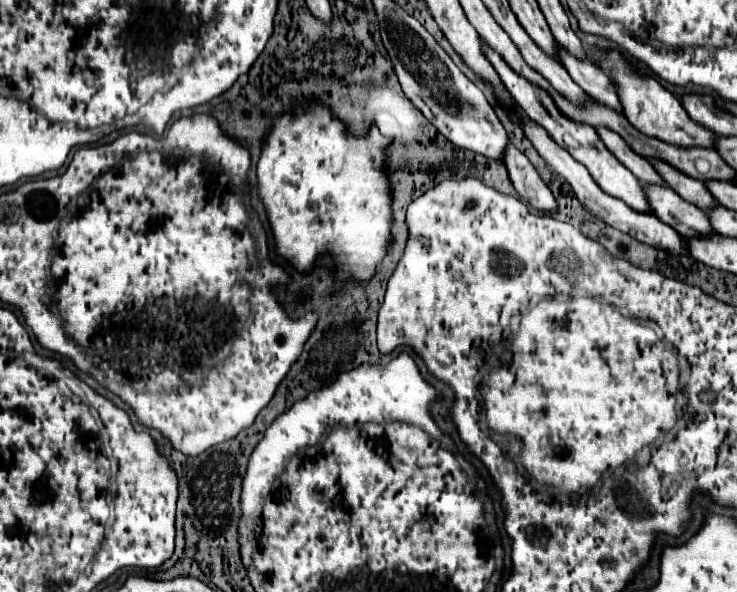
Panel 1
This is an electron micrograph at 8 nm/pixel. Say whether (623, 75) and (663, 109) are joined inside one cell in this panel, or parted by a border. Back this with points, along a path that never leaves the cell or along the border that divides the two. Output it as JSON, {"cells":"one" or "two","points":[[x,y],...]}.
{"cells":"one","points":[[654,90]]}

